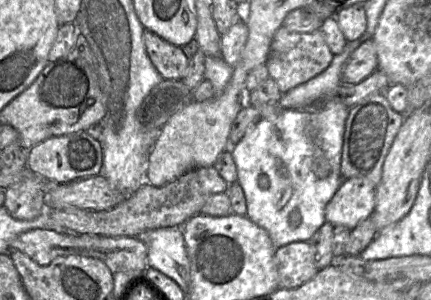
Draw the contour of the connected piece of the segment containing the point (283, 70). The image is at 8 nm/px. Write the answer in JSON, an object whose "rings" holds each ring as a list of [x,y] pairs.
{"rings":[[[282,25],[274,35],[266,65],[269,77],[277,83],[284,94],[324,72],[331,64],[333,57],[321,30],[297,33]]]}

